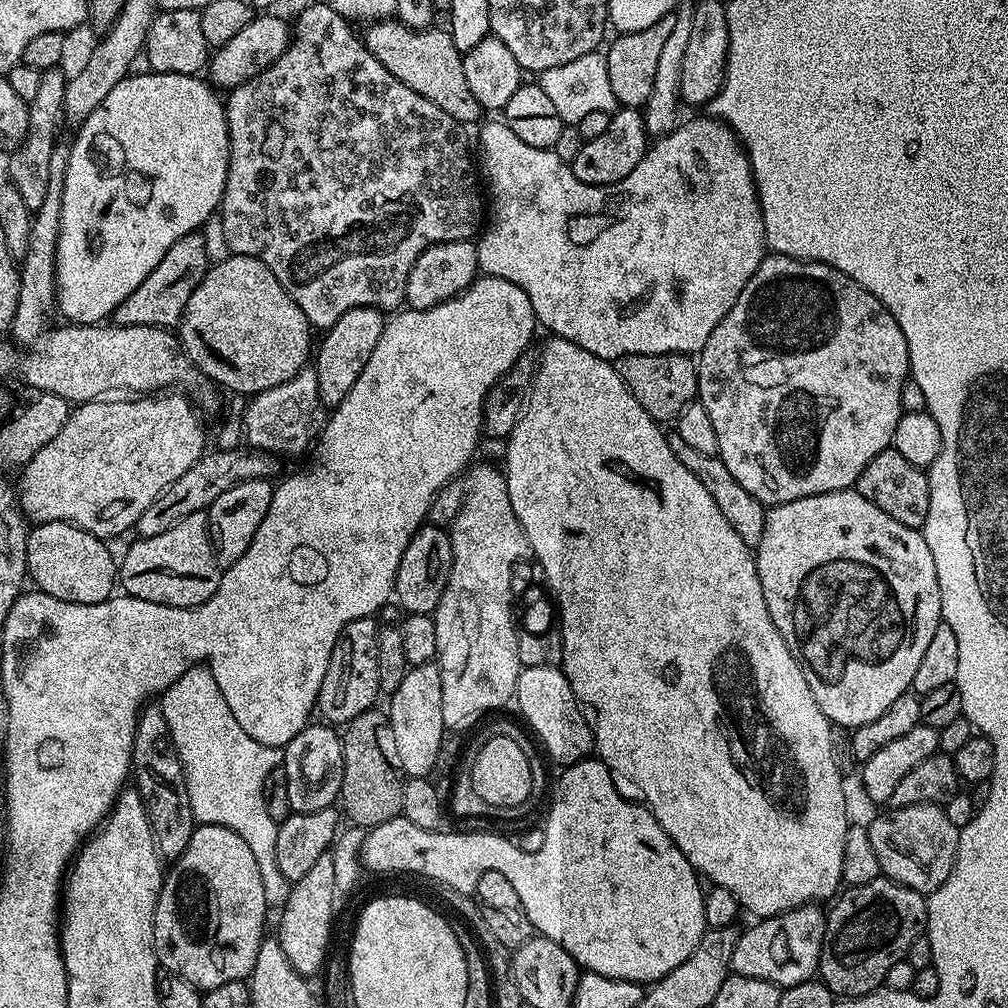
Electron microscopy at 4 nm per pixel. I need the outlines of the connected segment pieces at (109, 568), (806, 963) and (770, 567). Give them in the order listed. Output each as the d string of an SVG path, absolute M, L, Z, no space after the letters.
M46 522L35 525L28 533L26 546L26 562L31 583L33 580L36 583L33 585L39 591L50 594L54 598L62 598L62 602L93 604L108 599L113 595L118 584L118 564L115 559L112 561L112 552L104 544L107 543L101 537L66 522Z
M803 904L777 916L766 916L755 921L753 928L739 933L732 955L732 972L737 976L762 978L781 989L813 979L820 967L822 942L828 917L823 907Z
M858 491L827 492L769 507L766 511L766 530L762 530L762 542L754 550L754 555L770 618L774 618L774 626L778 626L786 646L790 646L790 650L800 661L806 674L806 682L810 682L810 690L829 722L836 726L841 724L845 730L857 728L866 722L874 722L878 714L883 714L889 706L894 706L894 702L898 702L898 698L911 689L914 670L918 670L918 662L922 662L922 654L930 643L934 630L938 630L942 623L940 587L938 574L934 570L934 554L930 554L930 546L926 546L923 531L902 526L902 522L890 518L886 510L878 510L874 502L870 502Z

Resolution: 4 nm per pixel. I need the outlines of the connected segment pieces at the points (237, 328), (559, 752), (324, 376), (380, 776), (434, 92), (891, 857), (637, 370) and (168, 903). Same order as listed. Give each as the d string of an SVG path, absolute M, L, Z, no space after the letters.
M231 254L209 267L202 282L198 282L194 294L190 294L190 302L186 302L186 310L178 325L180 347L184 349L188 362L199 370L201 376L211 380L213 385L241 392L244 398L251 398L274 386L282 386L282 382L290 382L294 374L301 372L309 363L314 348L312 335L314 332L306 314L302 314L298 302L290 298L272 271L258 258Z
M551 664L521 667L514 704L520 707L520 712L524 715L523 723L532 732L536 731L535 739L540 744L544 743L543 751L548 756L552 755L560 766L577 764L579 760L587 760L593 755L592 727L588 725L584 711L580 709L580 703L574 698L574 690L570 690L570 682L559 667Z
M355 308L346 310L346 314L323 333L324 341L321 344L319 341L314 352L314 367L318 394L325 406L338 405L350 394L354 382L358 382L358 374L362 374L362 366L370 362L370 354L374 354L374 346L378 346L378 338L382 338L385 323L385 313L378 308Z
M369 710L358 714L342 732L344 741L344 769L342 770L342 786L339 803L344 804L344 812L361 830L377 828L382 822L390 822L402 813L402 790L405 775L400 771L400 763L396 757L394 746L394 730L388 721L387 711Z
M385 18L367 25L368 28L362 32L365 46L414 94L422 94L438 110L446 110L450 118L454 118L459 124L472 126L481 119L482 109L478 98L470 94L470 85L466 83L466 70L464 69L464 57L454 46L452 33L443 27L433 26L430 28L411 28L400 23L395 18Z
M938 804L889 807L888 812L876 816L867 825L874 854L878 854L880 871L895 884L905 884L910 890L921 894L933 892L942 886L956 863L956 851L960 841L960 829L946 818L943 807Z
M682 352L670 354L630 354L618 358L616 372L626 382L630 394L638 398L642 410L657 422L675 421L684 408L697 399L696 373L698 364L691 355Z
M199 825L190 834L190 842L180 858L171 861L154 910L154 950L159 967L165 972L173 972L186 978L186 982L190 982L201 990L226 986L226 982L234 982L235 980L247 981L254 970L254 962L258 958L260 944L266 938L264 915L267 912L270 912L270 905L266 902L266 890L262 890L262 874L258 874L258 862L254 859L250 846L246 846L246 841L238 834L234 834L234 830L226 830L226 826Z

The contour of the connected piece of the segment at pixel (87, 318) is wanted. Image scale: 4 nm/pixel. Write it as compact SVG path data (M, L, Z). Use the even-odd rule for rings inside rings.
M144 70L141 76L136 75L125 76L122 82L118 82L118 86L114 86L114 90L110 90L110 94L106 94L106 98L102 98L99 106L84 119L83 124L79 125L77 132L80 133L77 134L76 141L71 141L70 144L62 193L61 228L58 230L56 308L60 316L65 316L65 321L73 324L100 324L107 321L115 313L118 305L126 302L126 298L130 298L130 294L134 294L134 290L138 290L138 286L146 282L146 274L150 274L150 270L154 270L154 266L158 266L158 262L166 258L166 250L170 250L170 246L174 246L178 238L201 231L204 223L211 216L217 215L226 190L226 174L230 162L230 134L224 113L225 101L221 93L199 75L187 76L151 70Z

